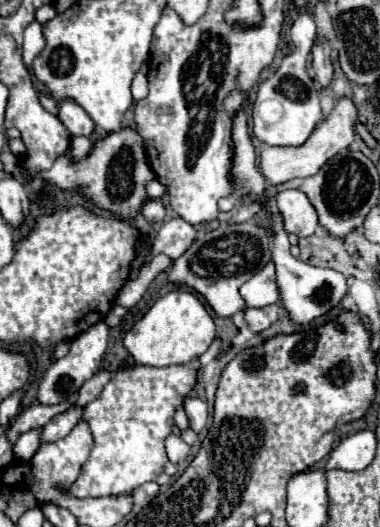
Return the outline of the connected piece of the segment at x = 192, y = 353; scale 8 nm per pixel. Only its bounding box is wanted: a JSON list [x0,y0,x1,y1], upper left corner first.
[124,291,214,367]

